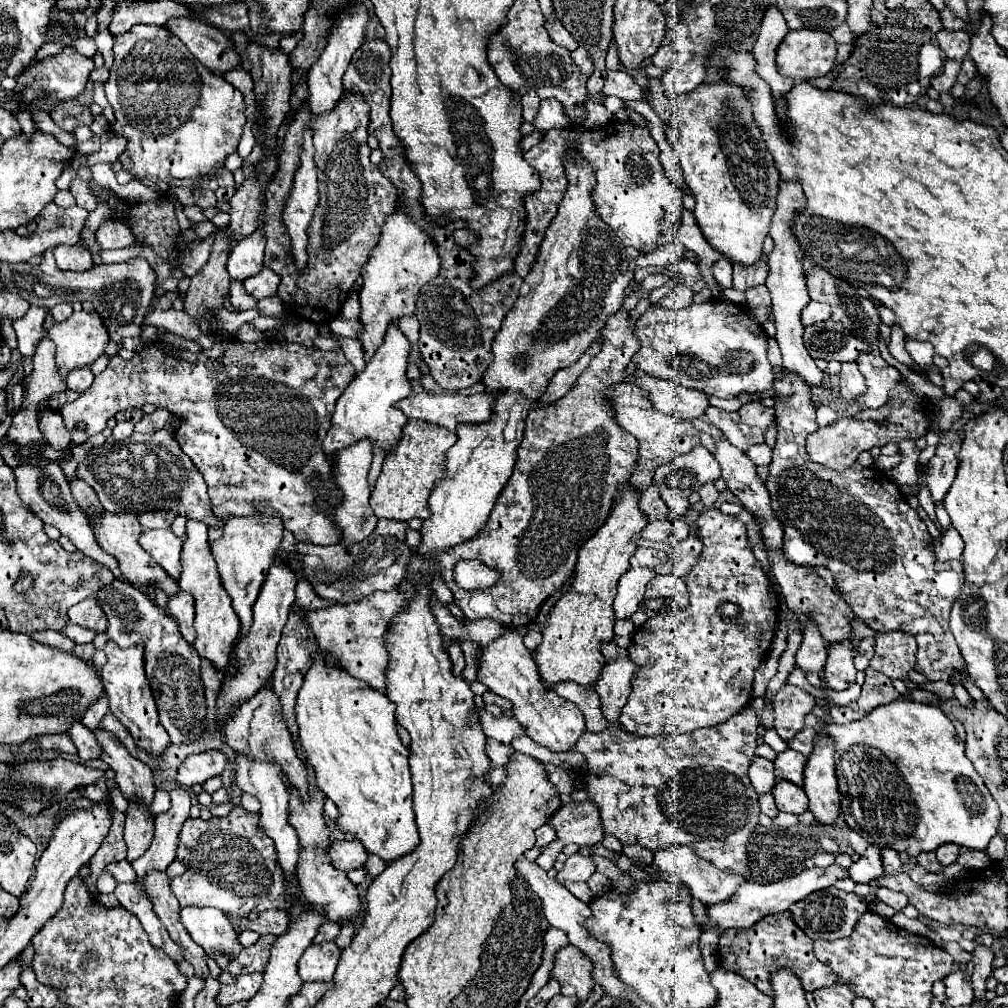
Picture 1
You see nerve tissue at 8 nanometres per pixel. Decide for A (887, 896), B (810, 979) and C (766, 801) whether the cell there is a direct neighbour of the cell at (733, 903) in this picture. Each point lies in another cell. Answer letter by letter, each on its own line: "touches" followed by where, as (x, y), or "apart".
A: apart
B: touches (755, 922)
C: apart

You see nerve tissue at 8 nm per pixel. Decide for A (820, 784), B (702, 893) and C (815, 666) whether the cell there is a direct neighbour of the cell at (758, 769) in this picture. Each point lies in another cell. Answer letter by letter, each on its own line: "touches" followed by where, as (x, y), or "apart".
A: apart
B: apart
C: apart

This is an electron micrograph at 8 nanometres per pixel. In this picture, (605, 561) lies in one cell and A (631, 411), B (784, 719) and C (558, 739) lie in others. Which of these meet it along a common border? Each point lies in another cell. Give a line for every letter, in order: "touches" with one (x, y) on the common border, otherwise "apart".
A: touches (635, 486)
B: apart
C: touches (538, 674)

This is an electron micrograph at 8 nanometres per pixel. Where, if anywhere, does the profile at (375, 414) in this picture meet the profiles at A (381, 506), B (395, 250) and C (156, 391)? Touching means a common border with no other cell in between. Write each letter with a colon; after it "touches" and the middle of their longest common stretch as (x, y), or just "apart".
A: touches (399, 440)
B: touches (382, 342)
C: touches (331, 419)

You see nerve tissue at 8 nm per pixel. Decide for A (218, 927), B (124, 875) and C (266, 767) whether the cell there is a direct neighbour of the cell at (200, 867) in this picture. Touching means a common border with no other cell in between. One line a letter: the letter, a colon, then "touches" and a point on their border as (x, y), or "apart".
A: touches (213, 908)
B: apart
C: touches (275, 848)

